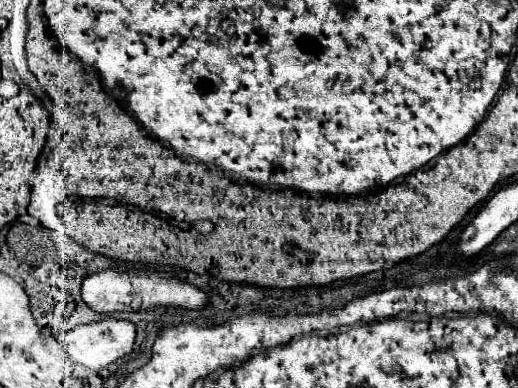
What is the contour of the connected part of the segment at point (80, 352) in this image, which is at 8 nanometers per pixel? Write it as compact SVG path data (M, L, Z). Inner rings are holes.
M107 318L107 320L95 322L95 324L77 326L77 328L69 330L69 332L61 334L59 336L59 342L65 348L65 352L71 356L73 362L77 362L77 364L81 364L81 366L85 366L89 370L99 370L99 368L109 366L117 358L129 354L133 350L135 336L137 336L137 328L131 322Z

